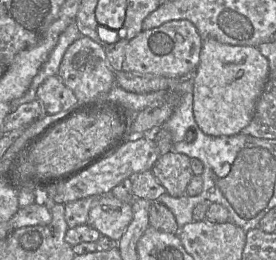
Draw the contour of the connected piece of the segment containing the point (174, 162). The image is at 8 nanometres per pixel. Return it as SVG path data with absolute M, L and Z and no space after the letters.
M177 152L161 155L151 172L172 197L186 195L186 187L193 176L190 158Z

